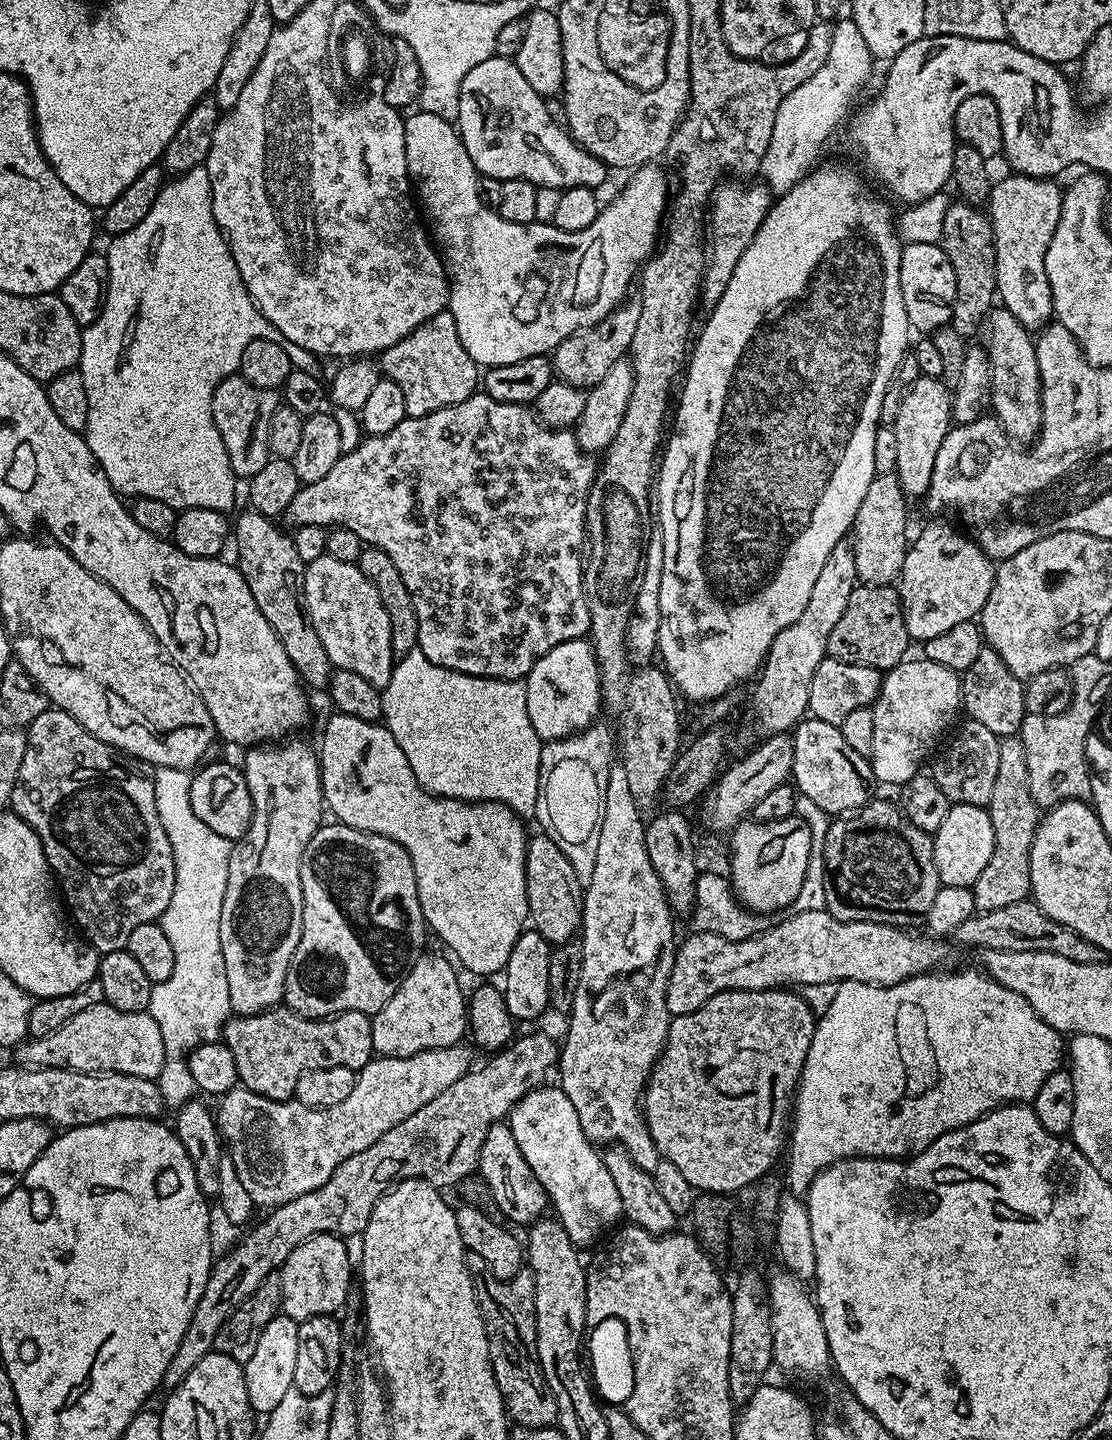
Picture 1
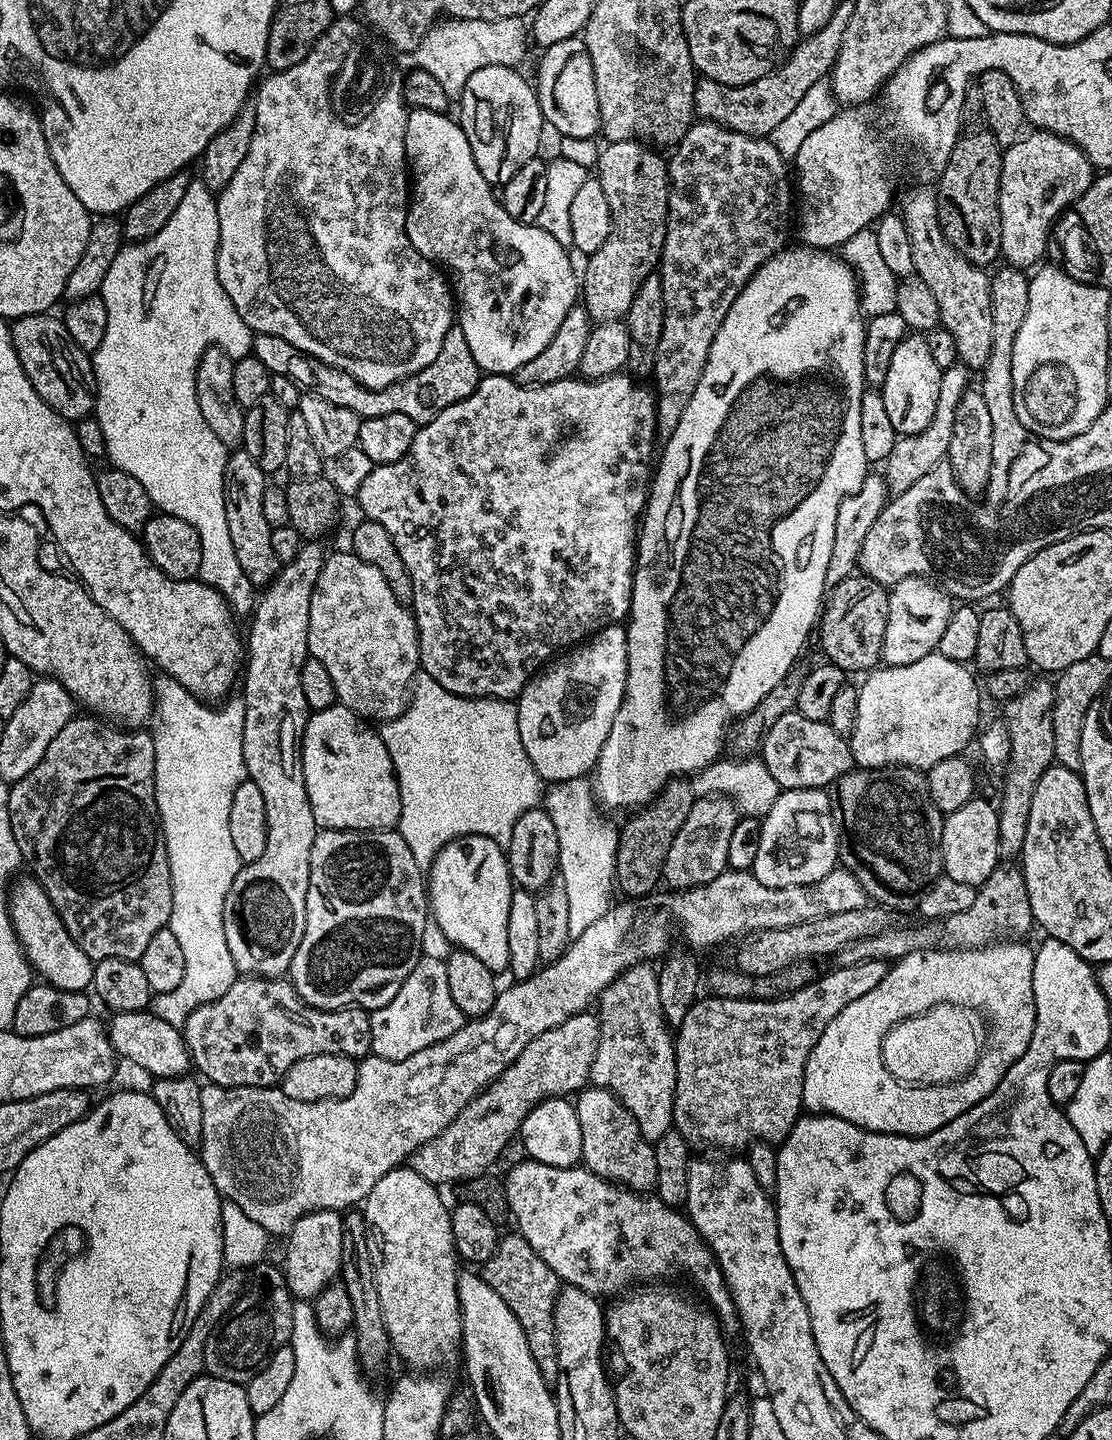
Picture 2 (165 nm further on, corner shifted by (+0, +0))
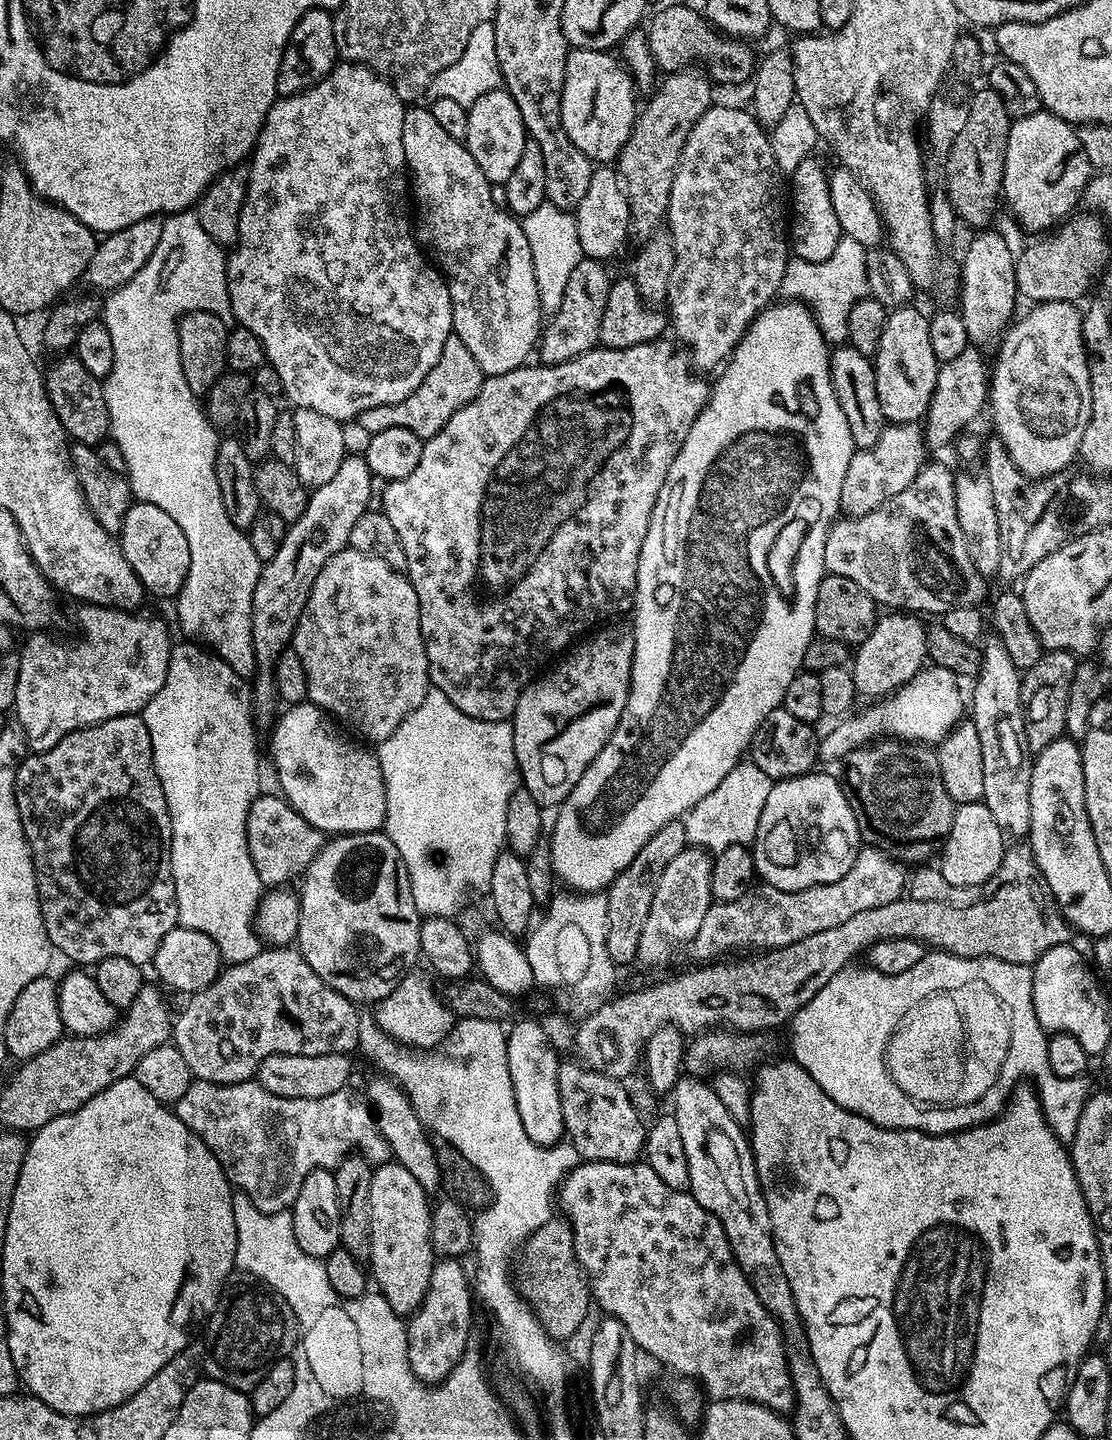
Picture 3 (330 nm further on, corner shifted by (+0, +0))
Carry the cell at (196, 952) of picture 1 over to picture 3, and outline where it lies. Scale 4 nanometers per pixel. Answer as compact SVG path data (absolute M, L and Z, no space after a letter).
M184 642L188 644L173 643L170 650L170 662L166 670L166 682L162 682L162 690L150 698L150 702L142 713L144 725L148 727L150 734L150 746L152 747L152 757L154 758L154 770L162 782L162 790L166 794L168 803L168 813L172 819L172 877L174 878L174 890L176 891L176 901L178 902L178 924L182 928L193 928L202 930L202 934L210 934L218 946L221 957L228 964L246 962L246 958L254 958L262 950L262 941L256 935L256 908L260 905L262 895L262 885L258 878L258 870L254 870L254 862L250 862L250 850L246 842L246 818L250 806L261 795L260 788L260 760L256 757L256 732L257 725L254 723L254 705L250 695L249 685L245 677L239 676L222 658L207 647L196 642Z

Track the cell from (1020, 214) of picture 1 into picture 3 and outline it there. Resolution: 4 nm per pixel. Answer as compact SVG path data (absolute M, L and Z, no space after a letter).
M1047 110L1011 121L1006 142L1002 194L1017 220L1026 229L1036 232L1032 234L1047 231L1057 220L1071 215L1074 210L1072 208L1079 205L1084 188L1093 175L1094 169L1087 160L1073 125Z

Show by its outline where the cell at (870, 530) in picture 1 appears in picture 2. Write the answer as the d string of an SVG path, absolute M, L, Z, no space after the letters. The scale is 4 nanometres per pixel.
M956 363L953 368L945 368L940 374L940 389L938 390L938 404L934 406L934 418L926 430L922 430L918 436L900 436L896 441L894 450L882 468L882 475L888 481L888 490L892 496L900 496L922 474L926 474L937 462L945 459L950 446L950 434L954 426L954 410L958 410L958 402L962 402L962 394L969 391L969 369L961 363Z

